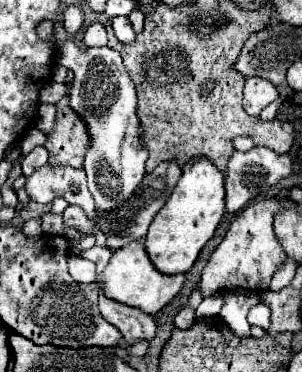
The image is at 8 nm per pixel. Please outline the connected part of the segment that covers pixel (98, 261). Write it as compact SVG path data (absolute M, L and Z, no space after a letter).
M93 246L91 250L81 252L81 256L87 258L87 260L91 260L97 266L97 274L101 274L101 270L107 266L107 262L111 258L111 250L103 248L103 246Z

